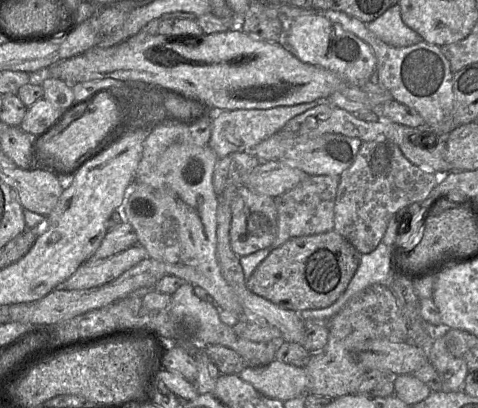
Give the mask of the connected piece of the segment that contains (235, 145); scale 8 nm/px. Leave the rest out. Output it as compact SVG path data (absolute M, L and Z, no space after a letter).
M312 101L293 106L278 106L269 109L236 109L216 111L212 117L212 132L208 146L219 159L234 152L252 152L264 139L280 131L295 116L313 108L321 101Z

